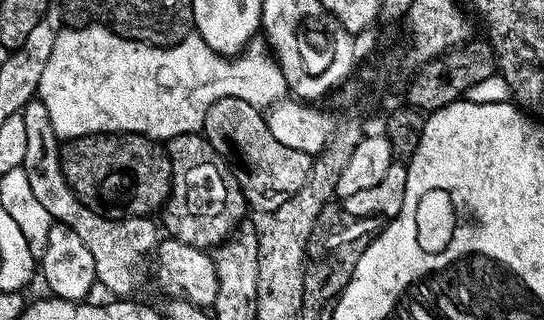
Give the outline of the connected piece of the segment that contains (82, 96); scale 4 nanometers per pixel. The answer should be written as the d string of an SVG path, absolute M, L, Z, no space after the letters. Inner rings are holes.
M67 26L64 27L61 33L61 56L62 52L63 64L57 65L58 63L56 63L53 68L53 74L48 74L41 78L37 96L38 99L43 101L45 110L49 110L49 122L53 122L55 135L64 141L99 132L137 132L154 140L166 142L181 134L199 132L205 122L205 114L209 110L209 106L213 106L213 102L217 102L221 98L241 98L257 109L266 110L272 104L279 103L289 92L285 74L282 73L282 68L272 52L266 36L263 34L256 34L253 39L247 41L247 47L238 56L228 58L220 56L218 52L214 52L197 34L185 37L180 44L174 44L172 48L155 48L152 44L142 44L136 40L119 36L117 33L111 32L108 28L102 26Z

